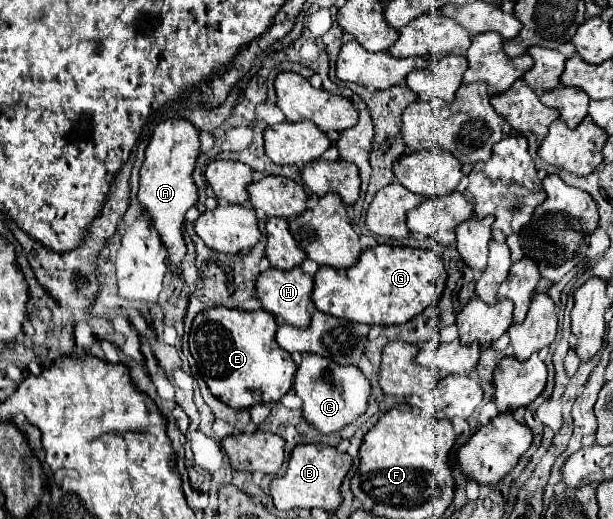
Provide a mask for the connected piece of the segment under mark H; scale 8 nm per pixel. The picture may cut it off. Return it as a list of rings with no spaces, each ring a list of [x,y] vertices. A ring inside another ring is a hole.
[[[269,267],[265,273],[259,273],[255,287],[265,311],[293,327],[309,327],[313,277],[305,275],[301,267],[291,271]]]

